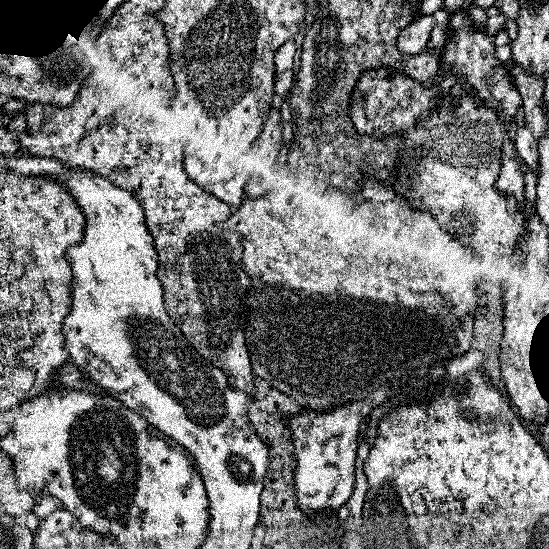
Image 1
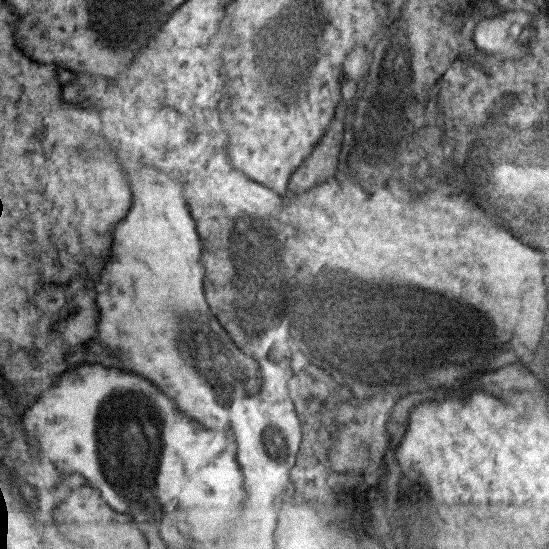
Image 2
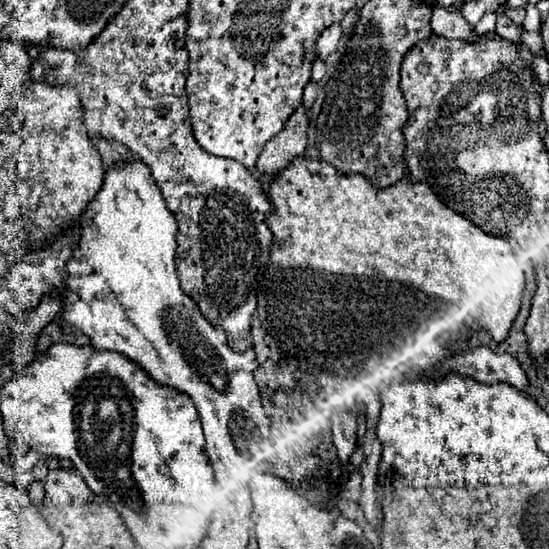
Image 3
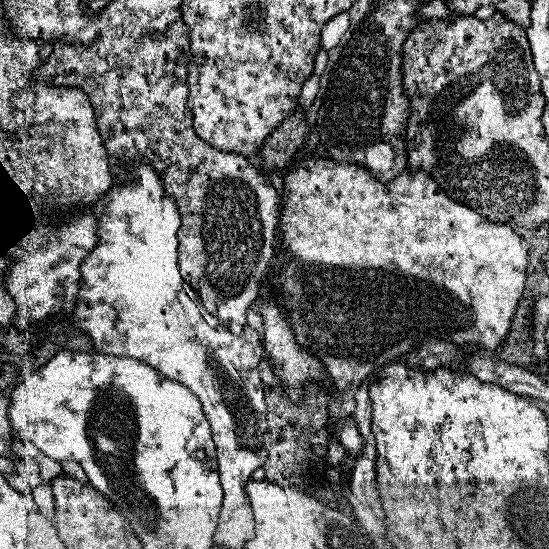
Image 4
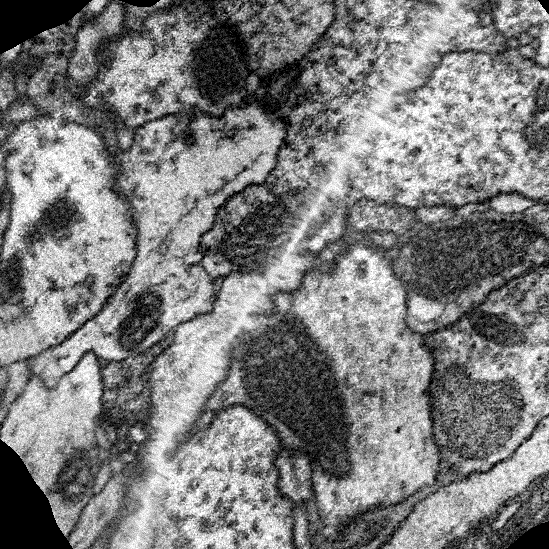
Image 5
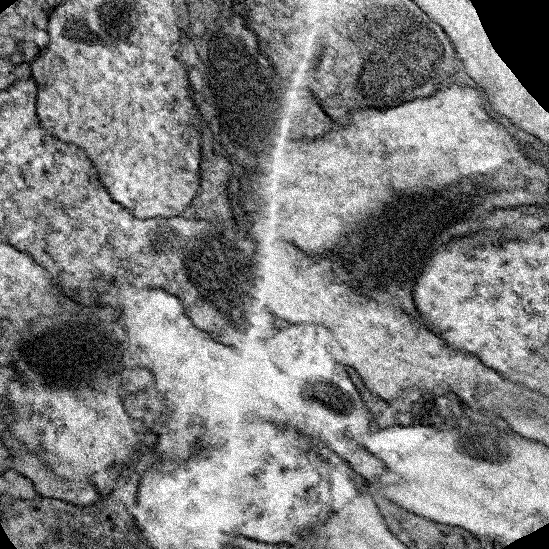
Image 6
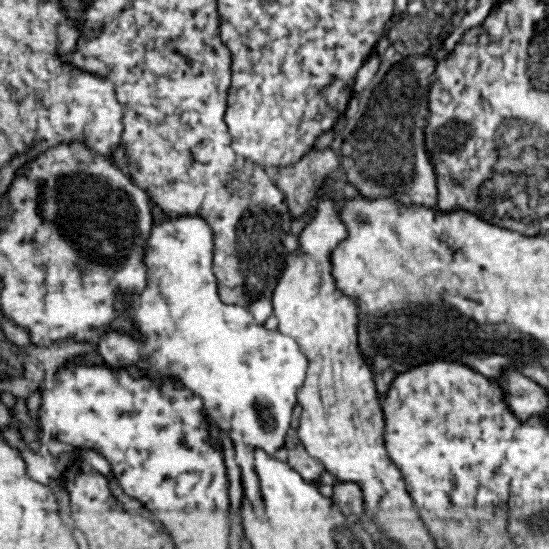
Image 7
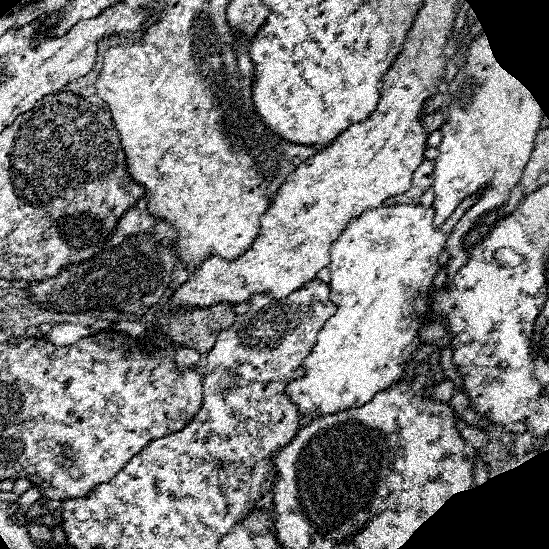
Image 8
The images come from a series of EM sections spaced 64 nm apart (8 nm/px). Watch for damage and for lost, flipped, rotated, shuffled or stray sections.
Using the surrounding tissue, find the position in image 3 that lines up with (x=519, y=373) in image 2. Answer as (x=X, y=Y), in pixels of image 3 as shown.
(x=492, y=352)

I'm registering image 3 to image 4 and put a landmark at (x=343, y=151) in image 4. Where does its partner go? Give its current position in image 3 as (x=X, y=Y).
(x=341, y=163)

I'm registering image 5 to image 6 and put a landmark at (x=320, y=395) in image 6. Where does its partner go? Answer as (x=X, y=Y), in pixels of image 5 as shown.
(x=143, y=312)

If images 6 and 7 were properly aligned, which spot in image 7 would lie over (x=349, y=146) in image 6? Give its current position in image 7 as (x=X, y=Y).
(x=434, y=228)

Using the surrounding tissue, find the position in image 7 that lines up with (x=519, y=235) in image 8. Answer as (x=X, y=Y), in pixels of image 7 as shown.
(x=197, y=505)

